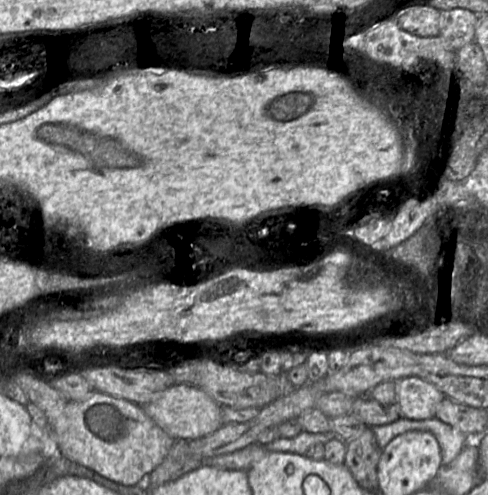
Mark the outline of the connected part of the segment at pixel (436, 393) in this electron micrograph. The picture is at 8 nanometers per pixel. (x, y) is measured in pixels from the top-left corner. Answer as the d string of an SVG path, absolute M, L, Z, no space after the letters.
M405 377L396 381L395 404L403 418L433 418L437 406L445 397L433 384L418 377Z

